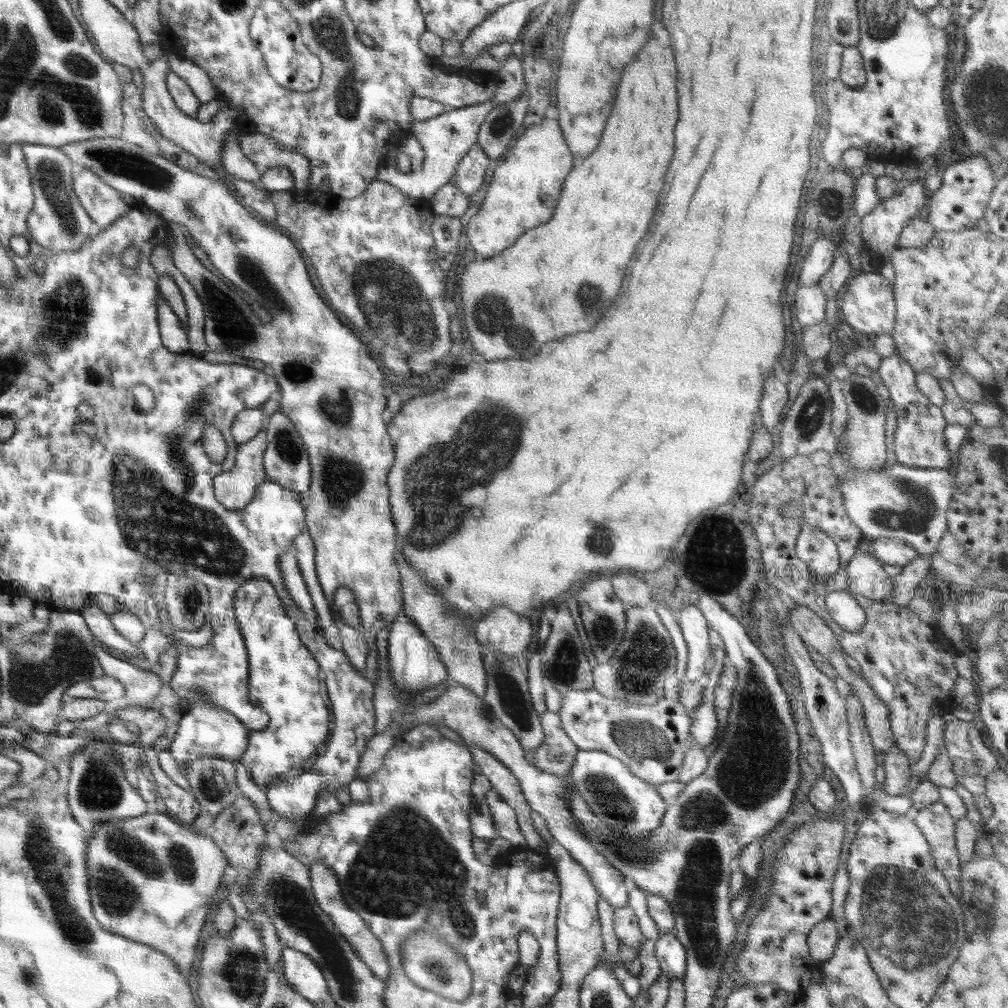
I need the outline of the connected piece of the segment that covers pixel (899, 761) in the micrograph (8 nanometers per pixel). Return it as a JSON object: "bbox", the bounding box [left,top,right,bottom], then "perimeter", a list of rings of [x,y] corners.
{"bbox":[882,743,912,796],"perimeter":[[[895,743],[885,752],[883,765],[886,774],[882,784],[883,791],[890,796],[904,794],[907,788],[906,784],[911,778],[912,765]]]}

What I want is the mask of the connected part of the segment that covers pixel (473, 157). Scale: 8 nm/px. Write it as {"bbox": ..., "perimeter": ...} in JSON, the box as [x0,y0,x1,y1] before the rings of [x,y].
{"bbox":[450,145,488,198],"perimeter":[[[476,145],[460,160],[450,183],[456,184],[469,198],[482,186],[488,166],[488,155],[482,150],[482,147]]]}

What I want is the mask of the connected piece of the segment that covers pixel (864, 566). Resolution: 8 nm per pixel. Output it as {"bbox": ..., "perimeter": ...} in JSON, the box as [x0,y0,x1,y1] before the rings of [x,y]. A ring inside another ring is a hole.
{"bbox":[846,550,893,601],"perimeter":[[[857,550],[846,570],[849,592],[855,592],[875,601],[887,600],[893,594],[893,577],[882,568],[883,563],[872,554]]]}

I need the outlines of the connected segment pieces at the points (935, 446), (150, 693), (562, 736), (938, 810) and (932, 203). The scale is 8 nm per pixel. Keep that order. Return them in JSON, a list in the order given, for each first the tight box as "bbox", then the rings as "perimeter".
[{"bbox":[876,354,951,469],"perimeter":[[[898,354],[884,357],[876,371],[880,374],[881,383],[888,389],[890,400],[897,408],[897,428],[894,432],[894,454],[896,463],[916,468],[950,469],[951,454],[946,444],[944,430],[947,422],[942,409],[928,401],[915,385],[915,372],[900,359]]]},{"bbox":[96,647,164,707],"perimeter":[[[102,647],[96,648],[96,655],[104,668],[103,674],[119,680],[124,685],[124,698],[129,704],[135,704],[136,707],[151,704],[164,686],[157,670],[138,670],[135,665],[112,656],[112,653],[106,652]]]},{"bbox":[525,710,578,776],"perimeter":[[[547,710],[539,718],[544,740],[536,750],[526,750],[525,759],[545,773],[551,772],[556,776],[566,774],[571,769],[578,748],[562,728],[560,713]]]},{"bbox":[912,802,962,901],"perimeter":[[[940,802],[914,812],[912,819],[928,842],[935,868],[946,877],[952,896],[959,901],[962,873],[955,844],[956,819]]]},{"bbox":[925,155,997,231],"perimeter":[[[964,155],[962,160],[944,168],[940,173],[942,185],[938,190],[929,194],[925,219],[936,231],[963,231],[976,226],[980,218],[985,215],[988,201],[997,181],[990,161],[984,155]]]}]

